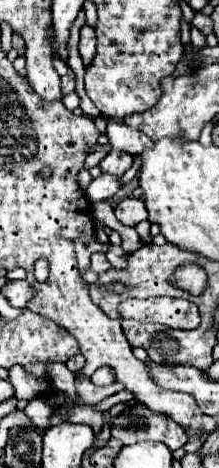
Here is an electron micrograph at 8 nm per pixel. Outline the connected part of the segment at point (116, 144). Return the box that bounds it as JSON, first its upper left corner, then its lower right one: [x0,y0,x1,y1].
[107,123,153,155]

